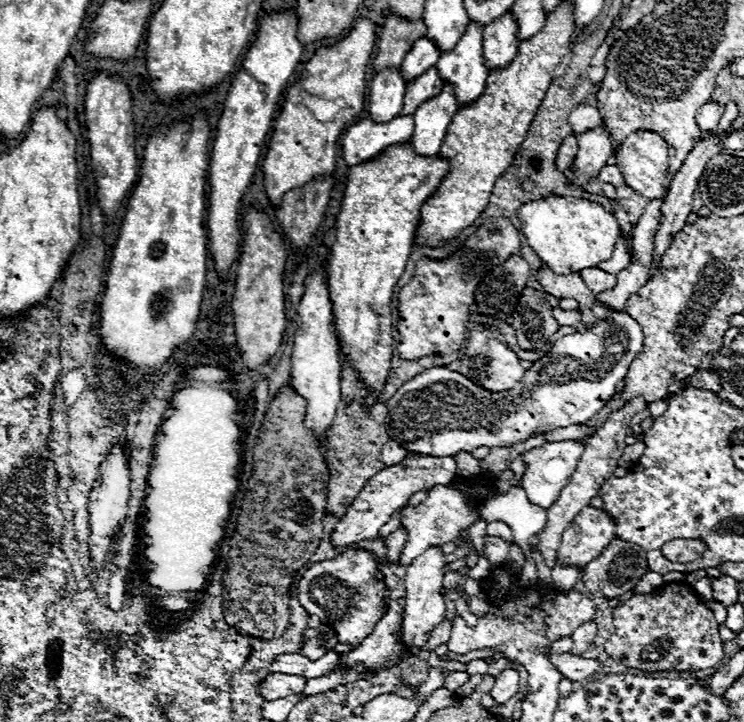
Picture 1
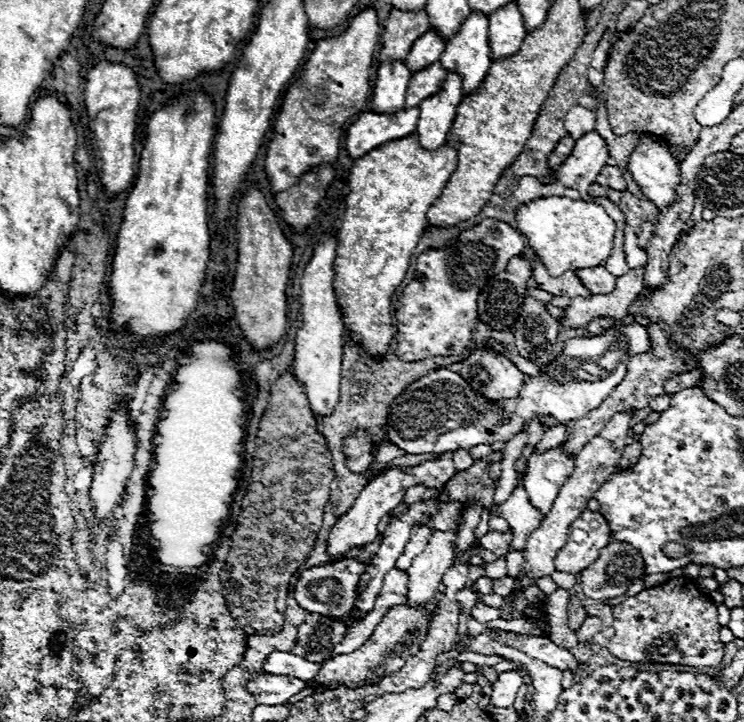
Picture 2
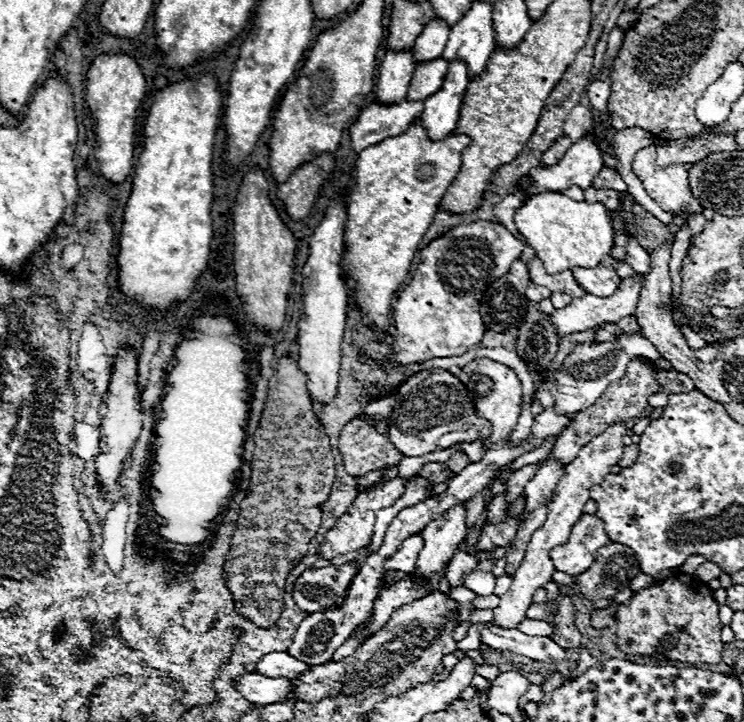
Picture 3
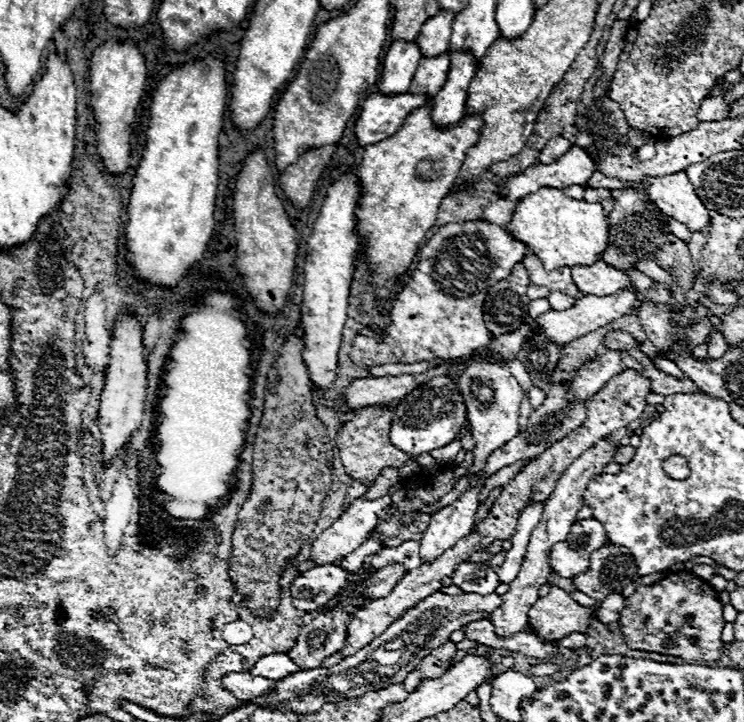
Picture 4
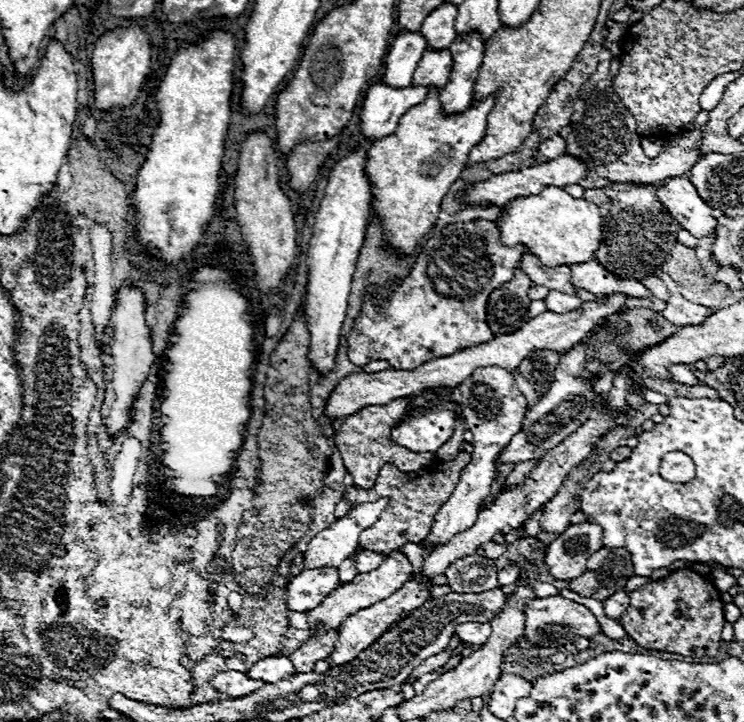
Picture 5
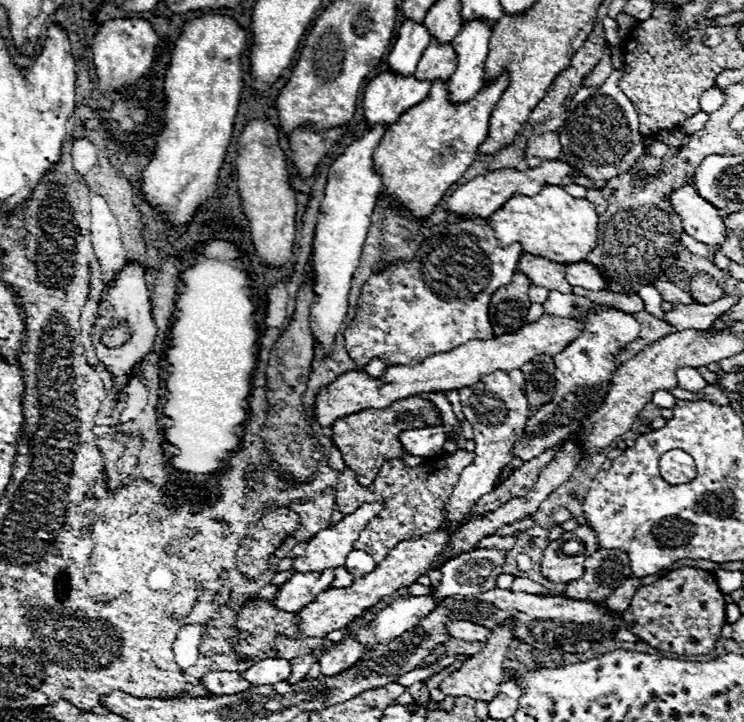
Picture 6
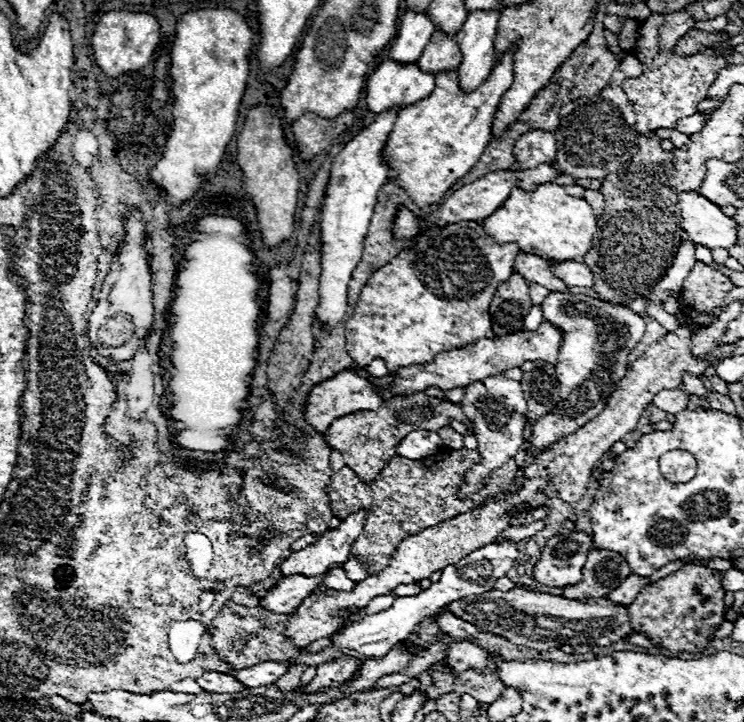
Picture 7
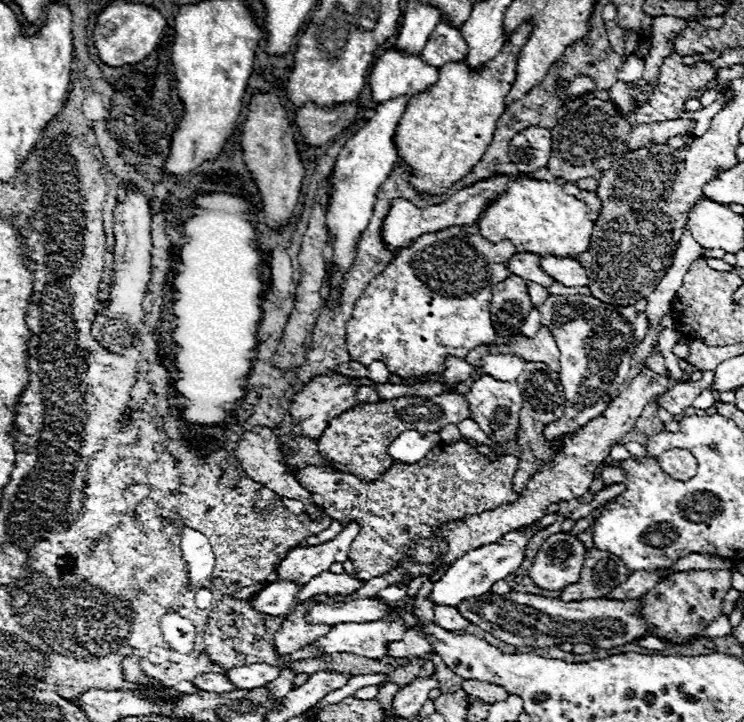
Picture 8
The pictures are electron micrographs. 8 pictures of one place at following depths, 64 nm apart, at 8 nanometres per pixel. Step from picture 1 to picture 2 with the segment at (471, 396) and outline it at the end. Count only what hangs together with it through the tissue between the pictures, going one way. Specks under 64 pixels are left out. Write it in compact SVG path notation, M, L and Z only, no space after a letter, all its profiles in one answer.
M632 322L630 326L626 324L616 324L608 328L602 336L584 336L584 338L568 338L564 342L564 350L560 356L556 356L550 364L540 366L538 376L530 376L524 380L520 386L520 396L512 400L498 400L498 402L488 402L478 392L456 372L450 372L446 368L436 368L428 372L426 376L414 380L408 384L390 404L388 410L388 440L394 442L398 448L406 450L408 454L446 454L446 452L456 452L458 448L470 450L476 444L494 444L494 442L508 442L512 436L520 434L534 418L538 418L542 424L550 416L558 424L568 424L572 420L578 420L580 416L586 416L594 408L602 404L606 396L610 396L612 388L624 380L626 374L626 364L632 356L648 352L650 342L646 328L638 322Z

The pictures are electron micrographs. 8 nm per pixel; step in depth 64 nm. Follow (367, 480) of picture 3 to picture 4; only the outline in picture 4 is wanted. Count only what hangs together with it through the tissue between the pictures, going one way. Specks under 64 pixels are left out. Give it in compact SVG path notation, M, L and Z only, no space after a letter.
M354 480L351 486L348 487L348 496L346 497L346 504L344 505L343 511L345 511L353 499L361 497L368 489L368 485L361 481Z

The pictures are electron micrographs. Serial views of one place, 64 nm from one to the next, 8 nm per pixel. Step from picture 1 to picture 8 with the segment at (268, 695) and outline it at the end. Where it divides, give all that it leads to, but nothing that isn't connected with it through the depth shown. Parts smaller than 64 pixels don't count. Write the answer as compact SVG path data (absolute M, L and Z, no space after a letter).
M206 672L206 674L196 676L192 682L198 690L204 690L204 692L234 692L232 682L228 682L228 678L224 674Z

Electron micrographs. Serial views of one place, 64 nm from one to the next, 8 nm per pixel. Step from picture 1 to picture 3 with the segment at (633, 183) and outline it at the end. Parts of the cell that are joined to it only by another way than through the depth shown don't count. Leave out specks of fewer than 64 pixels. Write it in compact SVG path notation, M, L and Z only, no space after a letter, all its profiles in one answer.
M648 144L634 154L632 170L640 178L644 190L658 206L670 214L688 210L690 214L702 210L688 186L688 172L680 164L668 168L656 168L656 146Z

